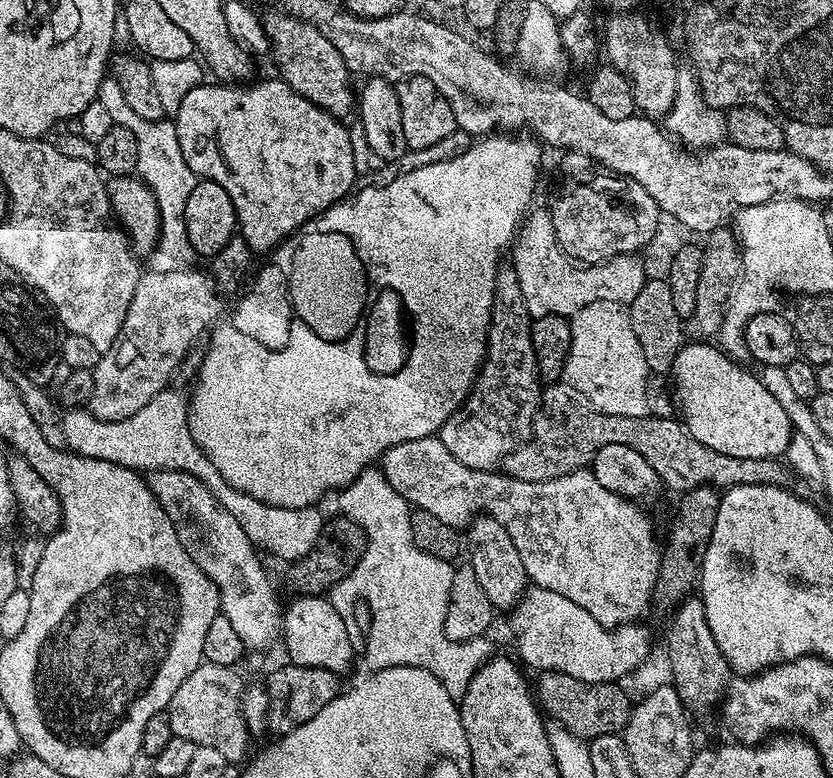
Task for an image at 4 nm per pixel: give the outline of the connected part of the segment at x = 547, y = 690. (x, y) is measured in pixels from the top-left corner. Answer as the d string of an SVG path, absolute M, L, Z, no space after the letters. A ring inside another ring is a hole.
M541 672L538 679L540 681L537 684L535 681L534 692L538 697L539 707L549 717L552 715L551 719L555 723L560 724L566 730L570 730L570 734L580 737L581 740L591 742L599 736L615 736L623 733L624 728L628 725L634 704L633 701L628 701L628 696L620 689L619 683L591 684L590 682L582 682L578 678L570 678L570 674L558 674L557 672Z

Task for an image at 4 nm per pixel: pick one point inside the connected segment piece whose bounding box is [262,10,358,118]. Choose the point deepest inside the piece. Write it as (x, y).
(306, 59)

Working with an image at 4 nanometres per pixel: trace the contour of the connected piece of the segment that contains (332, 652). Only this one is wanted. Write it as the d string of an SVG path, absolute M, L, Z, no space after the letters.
M297 595L295 599L292 601L293 604L289 606L287 605L286 611L284 612L284 631L283 635L285 637L292 636L292 640L296 643L296 656L294 656L295 663L301 664L304 668L321 668L322 670L330 670L331 672L335 672L337 674L344 674L344 671L347 670L348 667L352 664L352 636L353 633L350 631L349 625L346 623L344 625L344 620L340 617L340 612L335 603L331 599L325 598L323 595L321 596L299 596Z

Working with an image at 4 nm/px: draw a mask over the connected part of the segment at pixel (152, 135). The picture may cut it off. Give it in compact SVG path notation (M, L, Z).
M117 95L115 123L121 128L129 128L138 138L138 166L135 175L143 180L158 202L160 215L160 236L156 247L150 253L151 271L173 272L193 267L197 259L196 251L190 246L190 238L186 238L186 198L190 198L190 190L194 190L198 177L190 166L186 166L186 158L182 158L182 146L178 146L176 125L171 119L147 120L138 118L130 106L126 106L126 98Z

